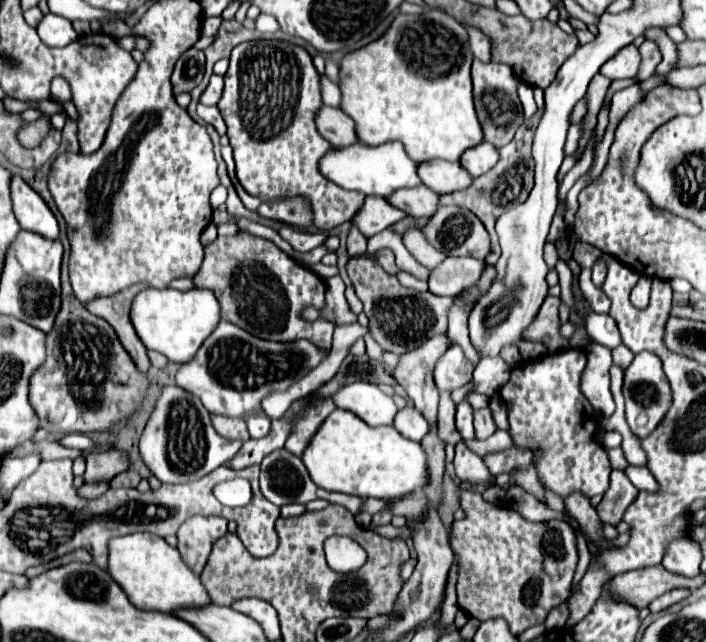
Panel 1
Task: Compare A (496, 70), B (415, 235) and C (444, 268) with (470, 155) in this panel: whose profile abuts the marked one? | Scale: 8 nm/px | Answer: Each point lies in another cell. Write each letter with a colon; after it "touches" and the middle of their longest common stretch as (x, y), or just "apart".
A: touches (492, 143)
B: apart
C: apart

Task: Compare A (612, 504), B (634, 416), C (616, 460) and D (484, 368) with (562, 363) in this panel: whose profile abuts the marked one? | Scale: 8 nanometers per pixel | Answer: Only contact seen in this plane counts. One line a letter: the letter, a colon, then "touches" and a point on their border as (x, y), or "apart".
A: touches (609, 482)
B: apart
C: touches (608, 459)
D: touches (505, 382)

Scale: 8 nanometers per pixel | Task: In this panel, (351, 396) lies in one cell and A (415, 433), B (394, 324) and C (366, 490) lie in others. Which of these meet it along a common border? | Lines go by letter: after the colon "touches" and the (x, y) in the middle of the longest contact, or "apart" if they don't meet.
A: touches (395, 416)
B: apart
C: touches (362, 419)

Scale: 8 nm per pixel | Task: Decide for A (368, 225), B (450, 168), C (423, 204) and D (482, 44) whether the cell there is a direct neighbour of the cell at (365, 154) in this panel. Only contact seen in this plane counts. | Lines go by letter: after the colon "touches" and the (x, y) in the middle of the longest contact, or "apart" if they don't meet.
A: touches (378, 196)
B: touches (419, 175)
C: touches (404, 188)
D: apart

